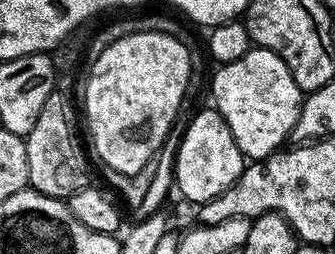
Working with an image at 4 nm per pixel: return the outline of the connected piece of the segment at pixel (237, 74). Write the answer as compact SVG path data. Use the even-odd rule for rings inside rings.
M251 48L239 60L216 67L212 105L227 120L235 144L249 160L264 160L290 141L303 101L303 91L295 84L287 64L275 52Z

